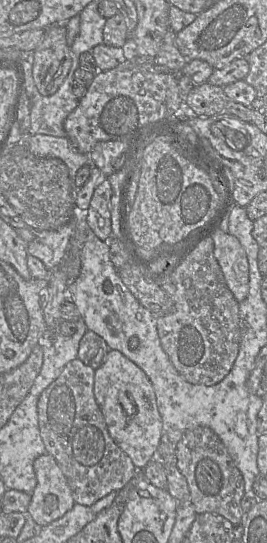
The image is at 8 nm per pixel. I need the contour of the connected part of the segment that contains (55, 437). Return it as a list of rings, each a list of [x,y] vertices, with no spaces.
[[[76,358],[64,367],[38,400],[39,430],[45,448],[66,477],[74,501],[88,507],[112,491],[123,489],[139,473],[107,430],[94,395],[94,376],[95,370]]]

